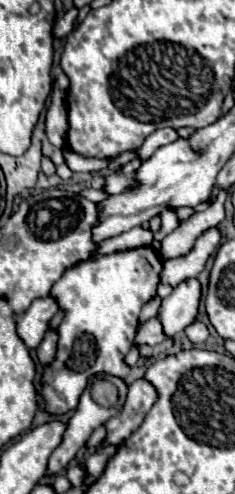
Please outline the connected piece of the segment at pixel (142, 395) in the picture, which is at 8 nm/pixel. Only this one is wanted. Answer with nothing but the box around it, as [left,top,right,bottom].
[98,380,156,450]

